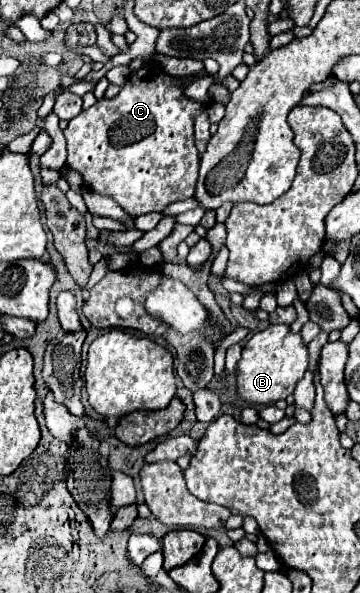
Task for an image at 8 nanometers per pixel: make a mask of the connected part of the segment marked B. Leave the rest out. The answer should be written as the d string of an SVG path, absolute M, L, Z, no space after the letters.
M271 324L269 328L253 334L243 346L241 360L237 362L239 396L253 406L269 406L281 398L287 398L295 390L295 384L303 378L307 366L309 356L301 334L291 334L285 324Z

